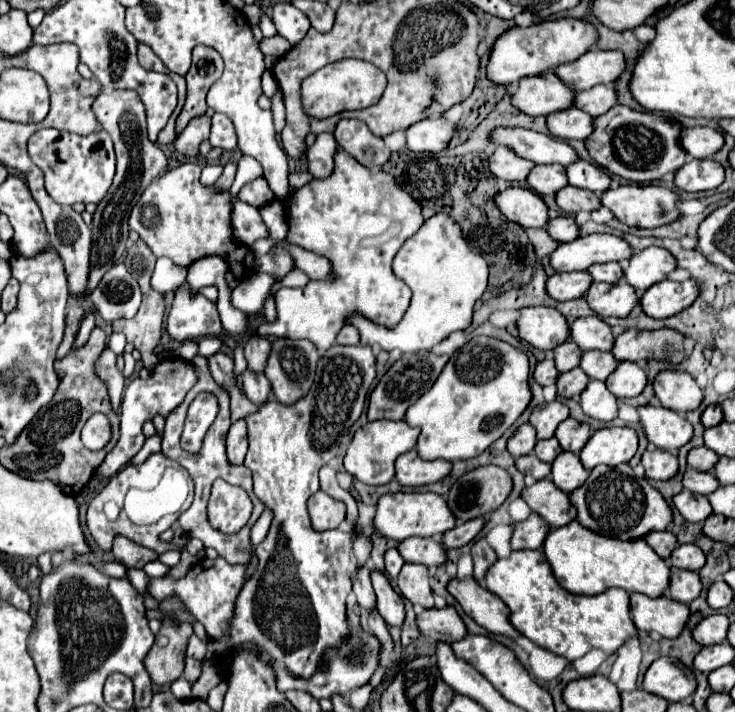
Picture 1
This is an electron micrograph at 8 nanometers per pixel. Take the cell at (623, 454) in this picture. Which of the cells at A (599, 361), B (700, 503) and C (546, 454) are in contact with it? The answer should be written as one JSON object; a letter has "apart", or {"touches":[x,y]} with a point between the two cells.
{"A":"apart","B":"apart","C":"apart"}

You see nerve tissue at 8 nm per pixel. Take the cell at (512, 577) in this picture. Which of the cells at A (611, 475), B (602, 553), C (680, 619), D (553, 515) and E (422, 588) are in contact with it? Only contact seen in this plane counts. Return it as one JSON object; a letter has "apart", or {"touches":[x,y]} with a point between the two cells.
{"A":"apart","B":{"touches":[578,593]},"C":{"touches":[632,617]},"D":"apart","E":"apart"}

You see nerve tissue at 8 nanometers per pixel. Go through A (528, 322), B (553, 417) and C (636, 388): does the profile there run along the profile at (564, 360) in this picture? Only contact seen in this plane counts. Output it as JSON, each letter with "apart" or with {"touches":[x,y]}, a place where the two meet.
{"A":{"touches":[559,344]},"B":"apart","C":"apart"}

